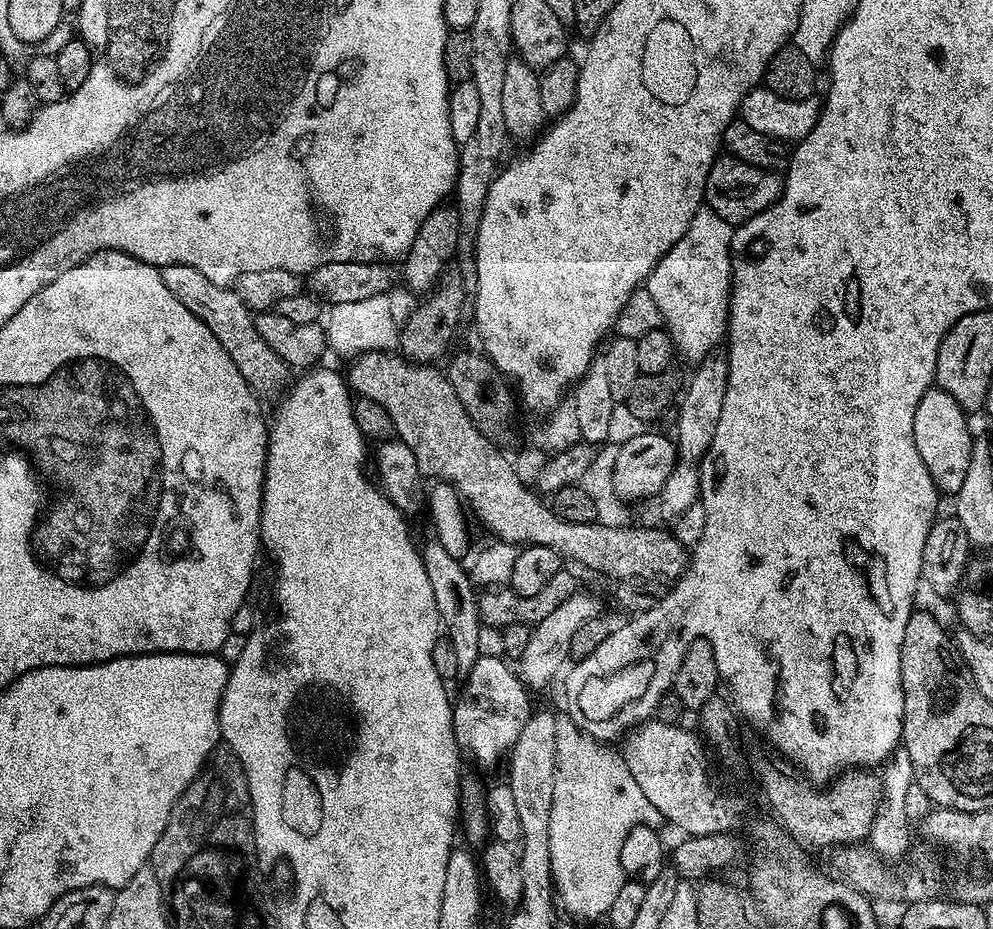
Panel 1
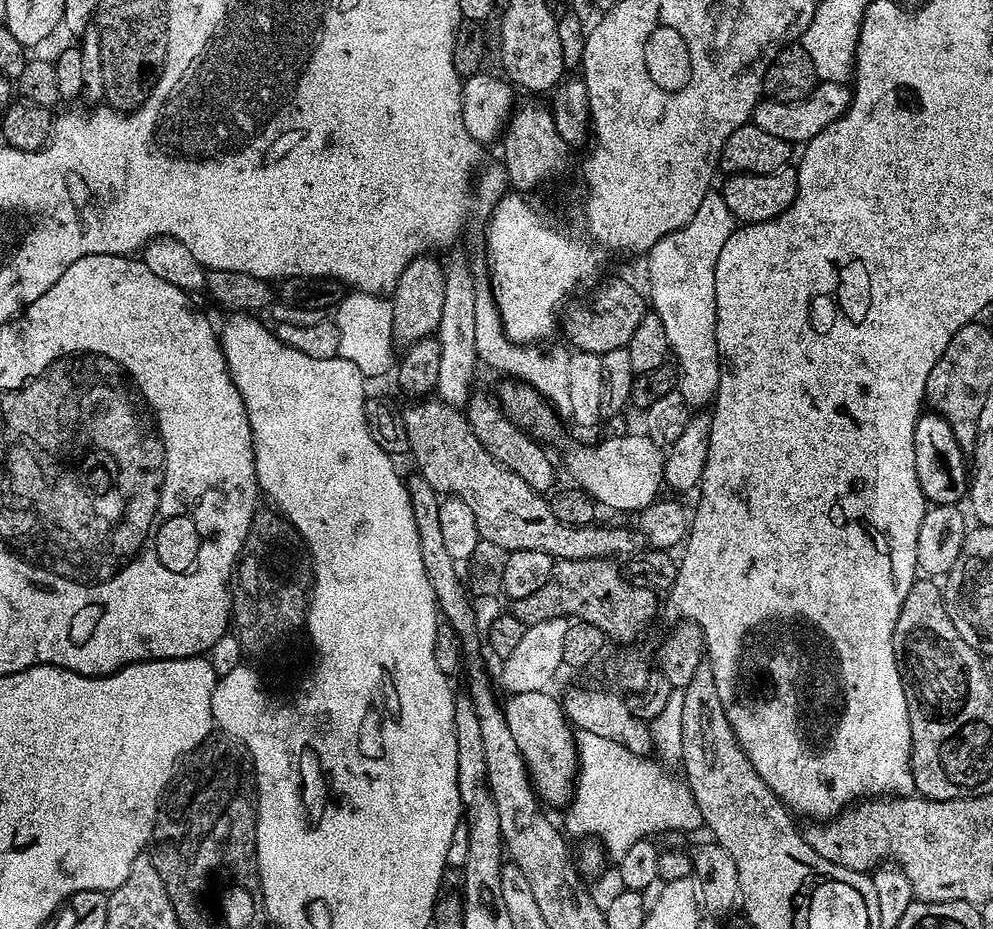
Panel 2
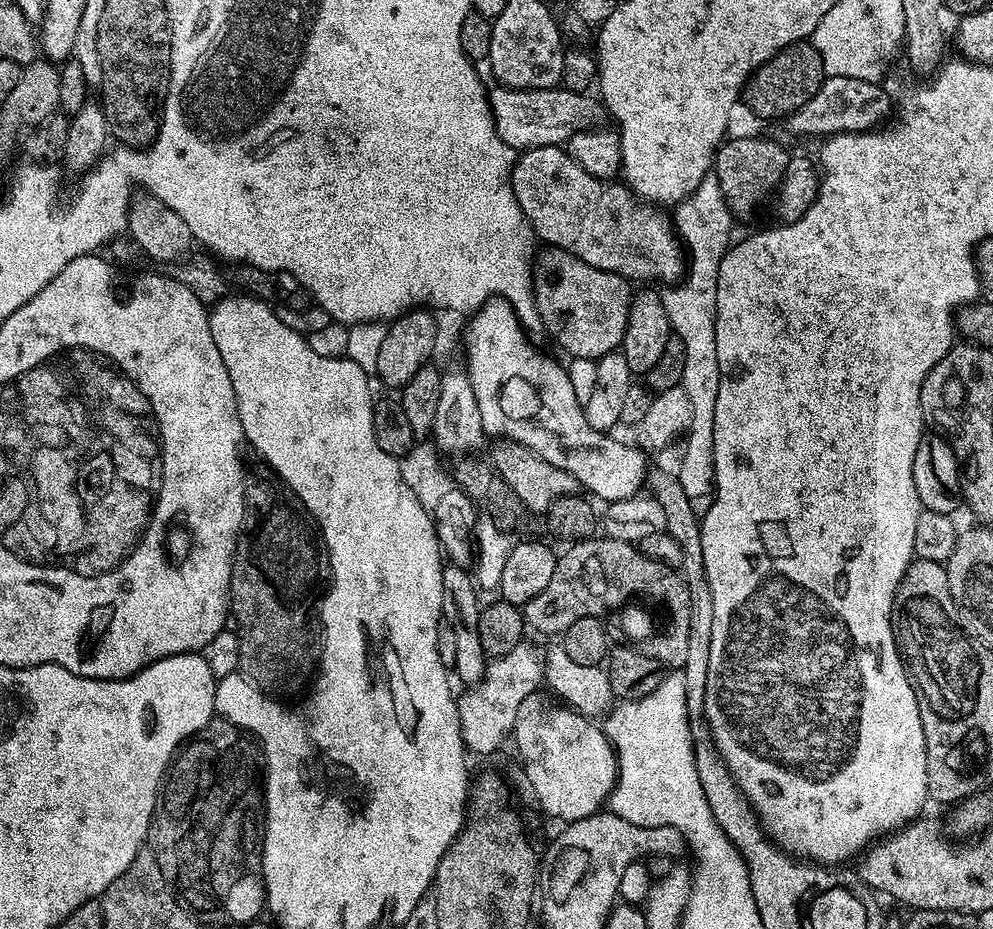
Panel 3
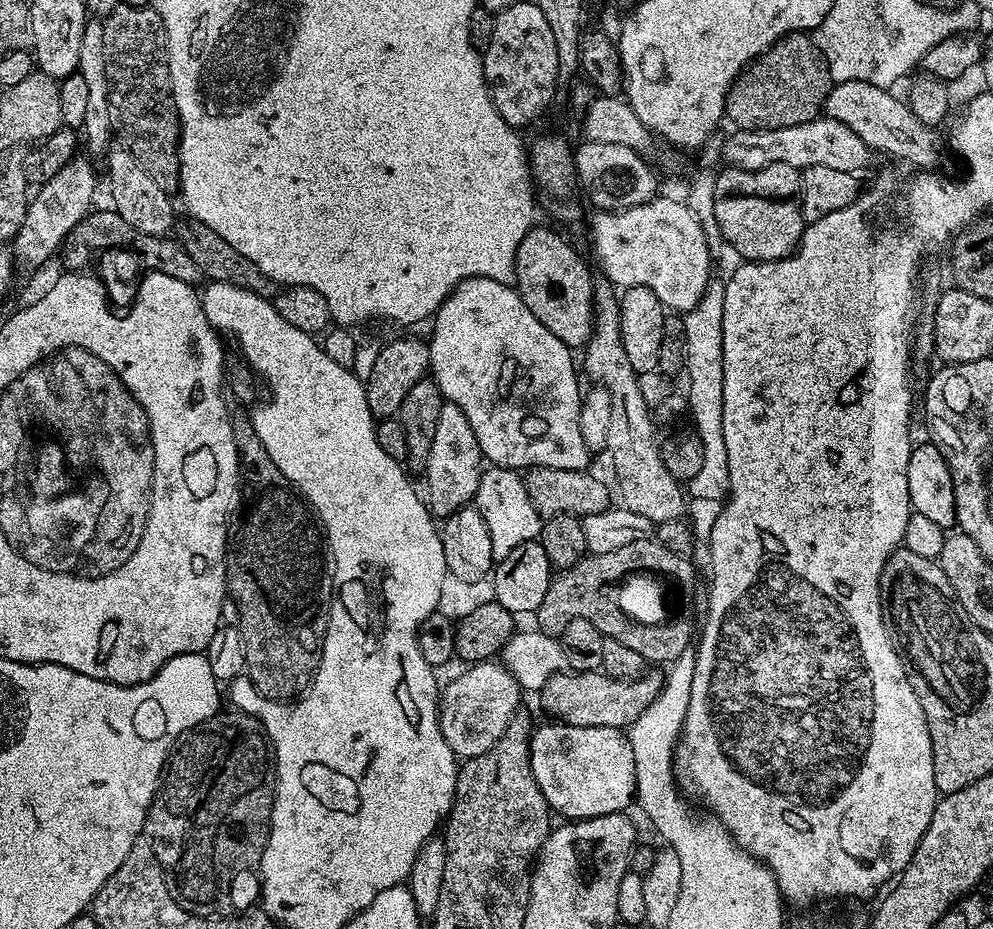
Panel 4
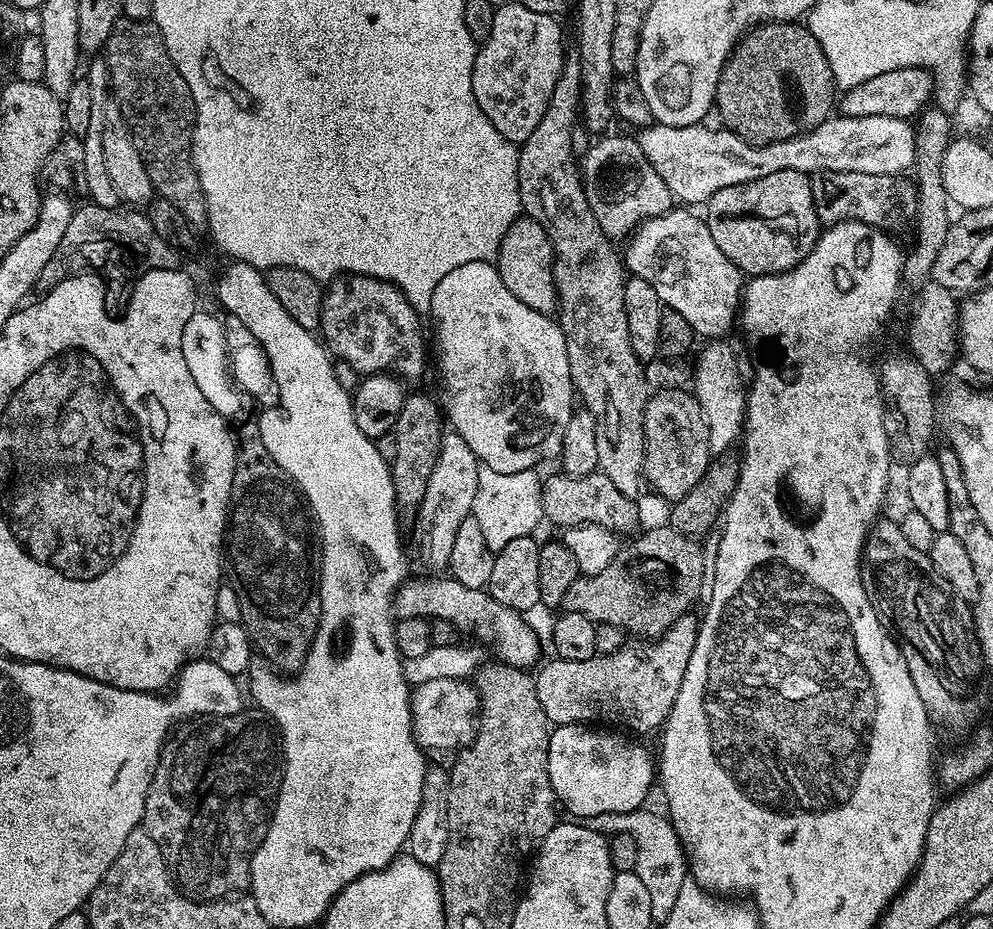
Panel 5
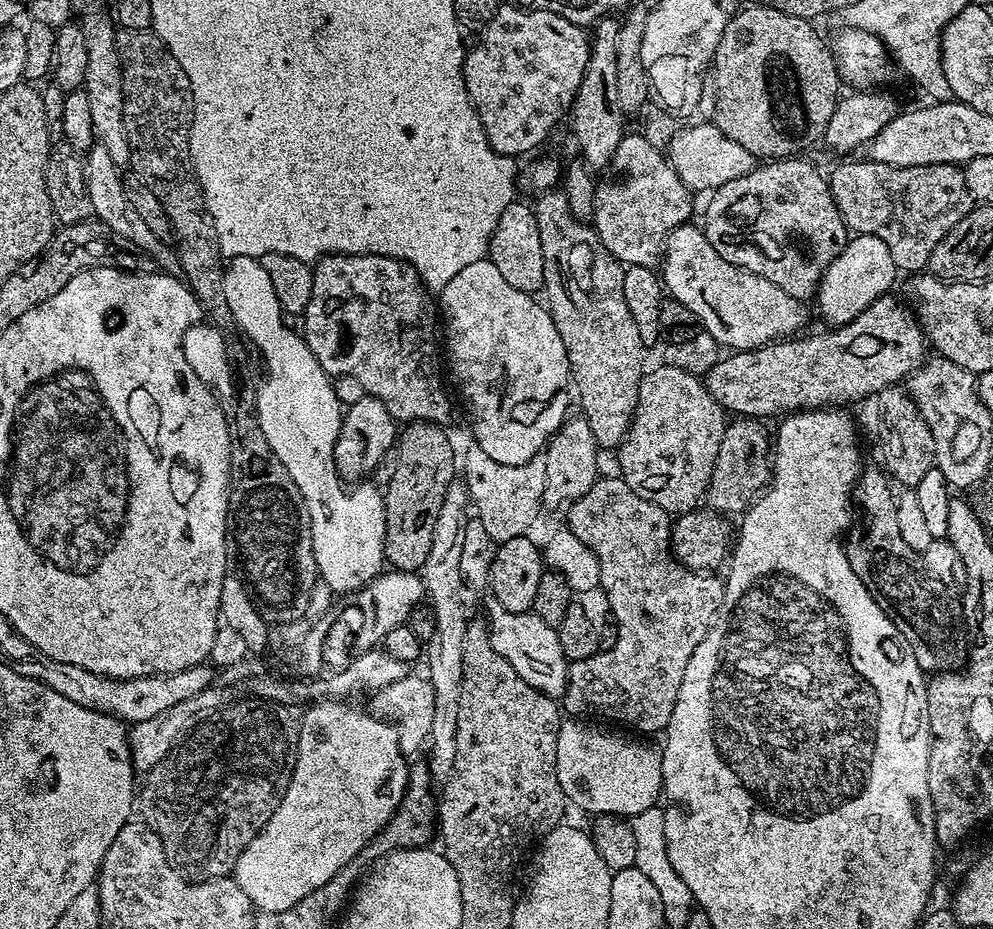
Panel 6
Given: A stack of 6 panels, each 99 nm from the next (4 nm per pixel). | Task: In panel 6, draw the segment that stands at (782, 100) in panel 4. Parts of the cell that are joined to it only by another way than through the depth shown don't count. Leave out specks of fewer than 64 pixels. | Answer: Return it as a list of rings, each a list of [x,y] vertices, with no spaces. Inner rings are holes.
[[[765,6],[765,8],[744,8],[741,7],[726,26],[722,38],[716,47],[716,59],[714,69],[717,74],[717,108],[714,123],[726,138],[738,142],[750,154],[764,162],[775,162],[785,158],[796,158],[807,150],[811,144],[820,144],[824,139],[824,131],[830,122],[830,114],[834,114],[834,106],[840,101],[842,95],[842,81],[836,69],[836,56],[832,53],[829,41],[820,37],[817,25],[811,20],[794,18],[794,14],[782,14],[782,10]]]

